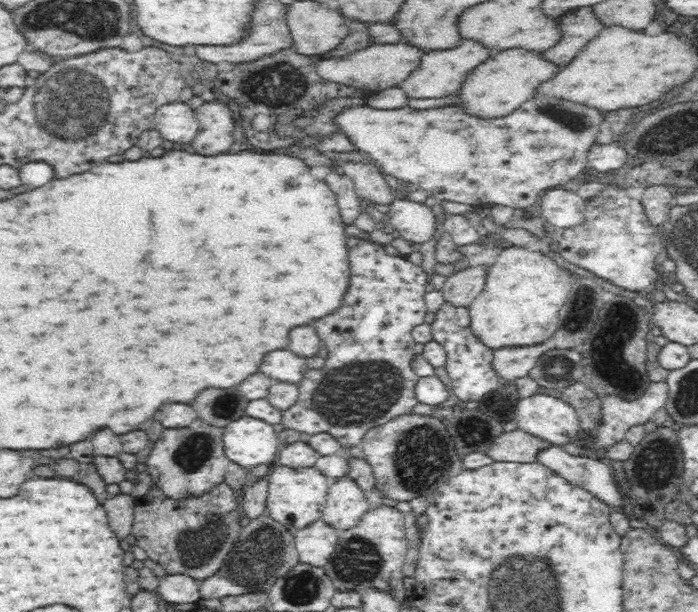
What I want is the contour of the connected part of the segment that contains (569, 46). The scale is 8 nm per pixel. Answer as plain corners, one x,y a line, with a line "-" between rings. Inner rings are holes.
583,7
563,15
557,27
561,34
559,41
541,53
541,57
560,68
567,65
603,29
594,19
592,7

